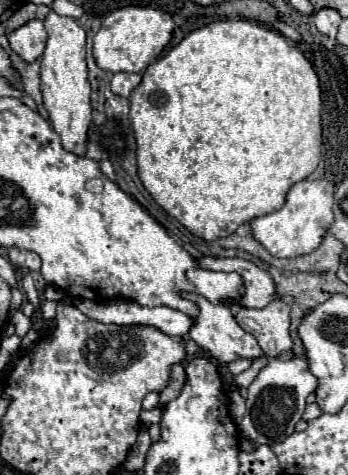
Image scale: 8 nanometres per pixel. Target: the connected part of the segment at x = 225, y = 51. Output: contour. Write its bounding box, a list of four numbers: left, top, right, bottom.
[129,18,323,242]

